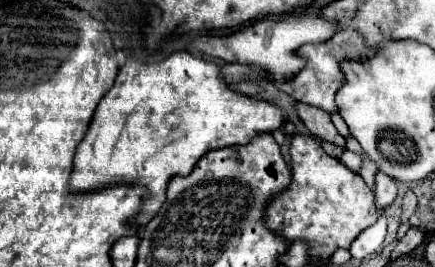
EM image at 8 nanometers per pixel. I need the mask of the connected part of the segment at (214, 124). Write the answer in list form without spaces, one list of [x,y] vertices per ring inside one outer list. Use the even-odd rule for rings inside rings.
[[[188,51],[172,53],[170,57],[148,65],[136,59],[128,59],[126,65],[120,69],[114,87],[98,103],[84,141],[80,141],[80,145],[76,147],[70,175],[72,193],[88,193],[94,189],[106,189],[108,185],[144,187],[146,199],[142,199],[140,213],[132,219],[142,229],[152,217],[156,217],[162,203],[166,201],[168,181],[176,175],[188,175],[204,153],[230,145],[246,145],[258,133],[270,133],[282,125],[278,105],[230,91],[218,73],[220,65],[196,59]]]

